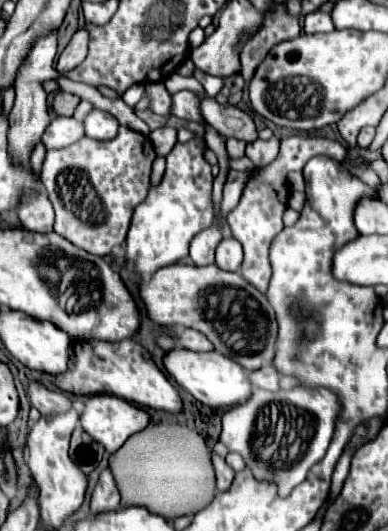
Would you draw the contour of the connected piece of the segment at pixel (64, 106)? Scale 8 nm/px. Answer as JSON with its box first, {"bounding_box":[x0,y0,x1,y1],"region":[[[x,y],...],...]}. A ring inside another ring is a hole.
{"bounding_box":[54,92,80,116],"region":[[[60,92],[54,98],[54,112],[60,114],[60,116],[72,116],[74,108],[78,106],[78,102],[80,102],[78,96],[68,94],[68,92]]]}

